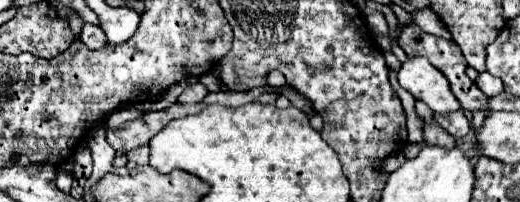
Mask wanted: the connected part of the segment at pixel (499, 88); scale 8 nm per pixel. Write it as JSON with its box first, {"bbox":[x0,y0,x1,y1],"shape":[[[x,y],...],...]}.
{"bbox":[476,72,504,96],"shape":[[[482,72],[478,78],[476,78],[476,86],[486,94],[486,96],[496,96],[500,92],[504,92],[504,86],[502,86],[502,80],[494,78],[490,72]]]}

